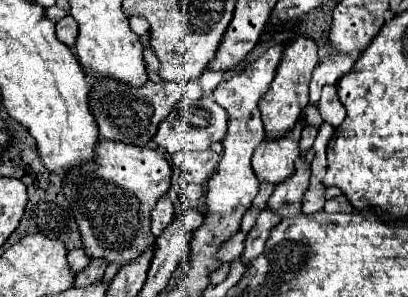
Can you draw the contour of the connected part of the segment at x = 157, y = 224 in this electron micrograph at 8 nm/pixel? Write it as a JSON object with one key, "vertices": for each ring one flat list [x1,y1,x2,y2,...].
{"vertices":[[167,196,157,200,157,206,151,210,151,232,159,236,173,220,173,204]]}

